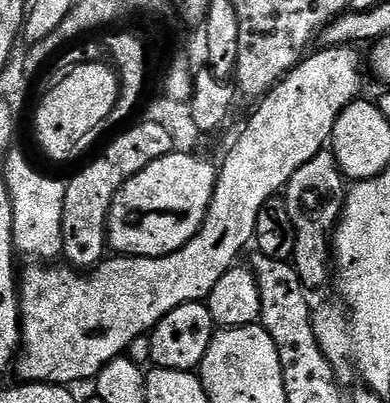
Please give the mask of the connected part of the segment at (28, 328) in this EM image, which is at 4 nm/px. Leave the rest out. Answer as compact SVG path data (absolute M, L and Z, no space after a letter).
M325 47L319 48L319 53L311 52L303 57L302 61L292 72L287 73L283 81L274 88L271 93L266 94L257 102L258 110L250 117L250 122L242 129L242 134L238 137L238 142L230 149L230 154L223 159L222 165L218 169L218 182L214 188L212 195L212 203L208 207L208 216L204 219L204 223L200 227L200 231L192 238L187 245L180 247L180 251L170 254L168 257L127 257L125 255L114 255L109 259L104 259L99 265L94 266L90 272L79 271L73 267L61 267L62 269L45 269L47 267L42 263L30 263L26 270L21 270L20 273L20 316L22 318L22 340L20 342L20 352L16 357L16 370L23 382L26 383L41 383L44 385L61 385L63 387L73 386L73 381L93 382L94 378L112 359L123 356L129 350L130 345L136 338L145 337L153 330L160 319L164 319L164 315L168 315L176 307L180 307L184 303L192 303L193 301L205 302L209 298L212 287L216 287L216 283L220 283L220 279L224 279L226 272L235 268L238 256L246 249L246 244L249 246L254 240L254 232L256 231L256 215L260 215L260 207L264 207L264 203L268 203L268 199L279 196L285 190L287 183L292 179L292 175L296 175L296 171L300 171L300 167L304 167L304 163L308 163L308 159L312 159L316 154L323 152L329 146L330 136L336 127L336 119L340 115L340 111L344 111L344 107L348 107L352 102L359 100L363 96L362 93L362 69L364 73L364 61L358 58L359 50L354 47L343 47L340 49L328 49Z

